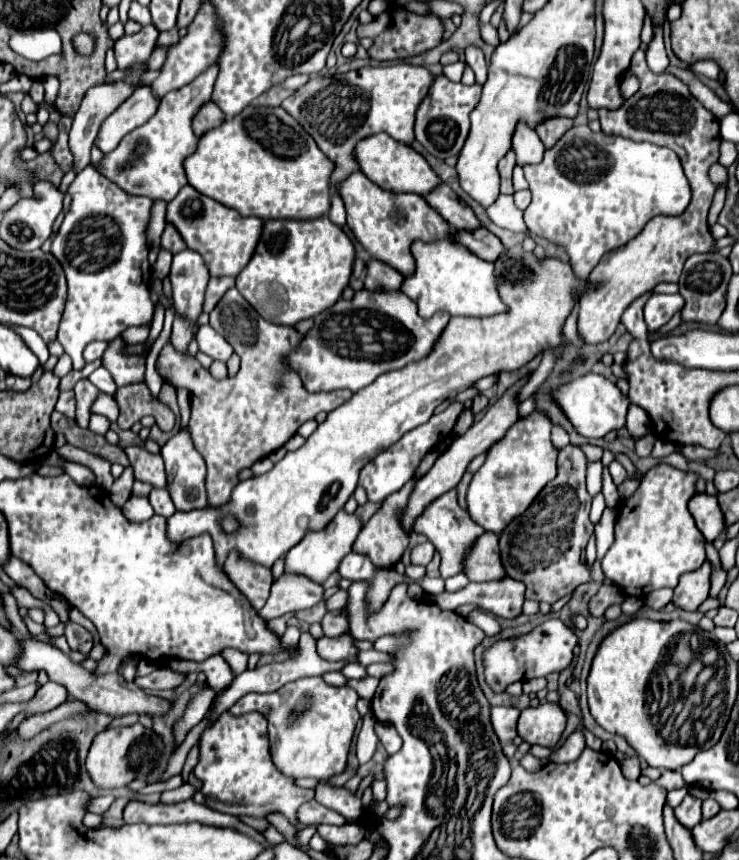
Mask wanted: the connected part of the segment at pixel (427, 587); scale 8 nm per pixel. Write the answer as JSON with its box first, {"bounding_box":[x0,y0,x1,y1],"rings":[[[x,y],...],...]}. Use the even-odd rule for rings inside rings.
{"bounding_box":[419,578,445,596],"rings":[[[423,578],[423,580],[419,580],[419,584],[423,586],[425,592],[429,592],[433,596],[437,596],[437,594],[441,594],[445,590],[443,578]]]}

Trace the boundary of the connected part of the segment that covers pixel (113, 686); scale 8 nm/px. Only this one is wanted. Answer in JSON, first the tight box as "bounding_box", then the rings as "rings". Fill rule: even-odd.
{"bounding_box":[17,638,173,716],"rings":[[[23,638],[23,648],[27,648],[27,652],[23,654],[23,664],[17,664],[19,668],[23,668],[23,670],[45,670],[49,680],[63,684],[75,700],[85,702],[89,708],[93,708],[97,712],[105,712],[109,716],[127,716],[127,714],[165,716],[173,706],[171,700],[151,696],[151,694],[143,692],[139,686],[135,686],[133,682],[125,682],[117,672],[111,672],[109,676],[93,676],[91,672],[83,670],[77,662],[73,662],[69,656],[65,656],[59,648],[55,648],[51,644]]]}

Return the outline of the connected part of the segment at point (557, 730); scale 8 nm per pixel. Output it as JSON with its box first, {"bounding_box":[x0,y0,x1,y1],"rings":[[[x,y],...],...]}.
{"bounding_box":[517,702,567,748],"rings":[[[545,702],[535,708],[521,710],[517,720],[517,734],[529,744],[553,748],[565,730],[565,722],[567,718],[561,706]]]}

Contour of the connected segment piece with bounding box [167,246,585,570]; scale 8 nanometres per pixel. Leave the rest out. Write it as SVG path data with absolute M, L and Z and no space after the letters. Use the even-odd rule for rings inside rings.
M521 246L509 248L495 262L495 272L499 272L499 294L503 296L503 302L509 306L507 314L495 314L489 318L461 318L461 316L451 318L449 326L443 330L443 336L439 338L439 344L435 344L435 352L431 352L427 360L409 364L403 370L385 372L373 384L355 392L347 404L329 412L327 420L317 426L317 430L307 438L307 442L299 450L287 452L287 456L281 462L277 462L269 472L237 482L237 486L231 492L231 500L227 504L205 506L189 512L177 510L171 518L167 518L171 540L183 542L207 532L213 538L215 560L221 570L231 550L237 550L239 558L243 560L271 568L297 542L301 542L307 532L323 530L353 494L357 486L359 468L367 460L371 460L371 456L379 454L381 448L387 448L395 440L399 440L407 430L425 424L431 418L435 406L439 406L443 400L455 398L461 390L469 388L475 380L483 376L491 376L501 370L517 370L523 364L527 364L537 352L557 348L563 320L569 316L569 310L575 304L575 292L577 296L581 296L585 282L575 280L575 274L571 272L571 266L567 262L559 262L555 258L537 262L533 252L523 252ZM225 514L235 516L239 522L239 528L231 534L223 532L221 528L221 520Z

